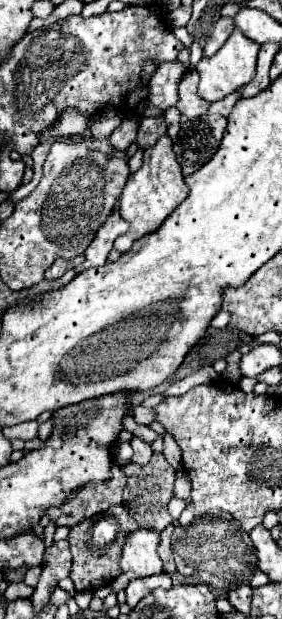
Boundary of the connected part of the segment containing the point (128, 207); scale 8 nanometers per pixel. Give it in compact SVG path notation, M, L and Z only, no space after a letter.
M163 134L155 146L145 150L143 166L129 176L129 180L121 192L119 214L123 220L129 222L129 230L127 230L127 234L123 234L115 240L115 248L119 252L127 252L137 238L157 230L163 224L163 220L187 198L187 194L189 194L189 188L183 180L181 166L175 158L173 142L167 134Z

